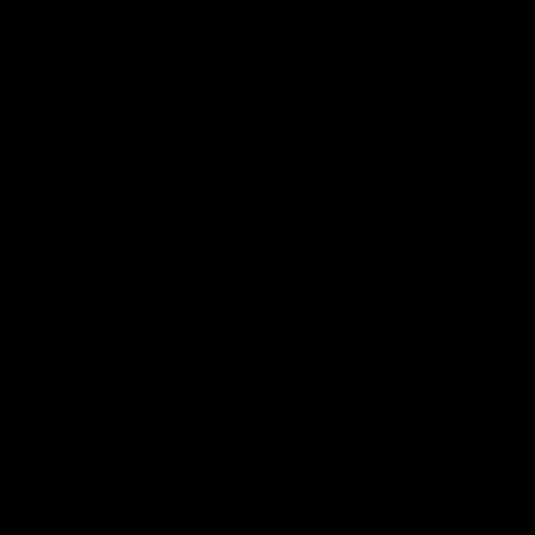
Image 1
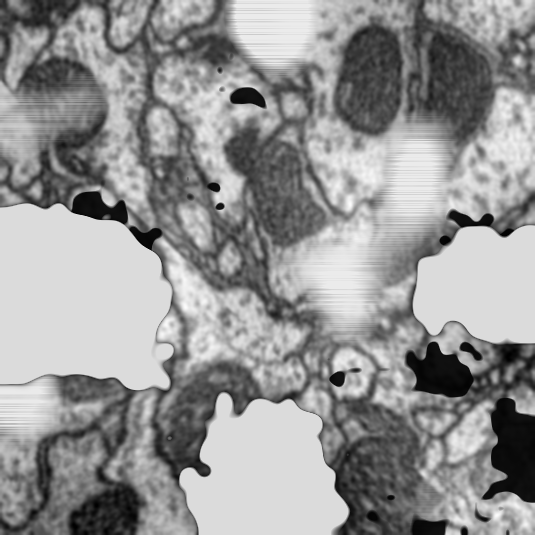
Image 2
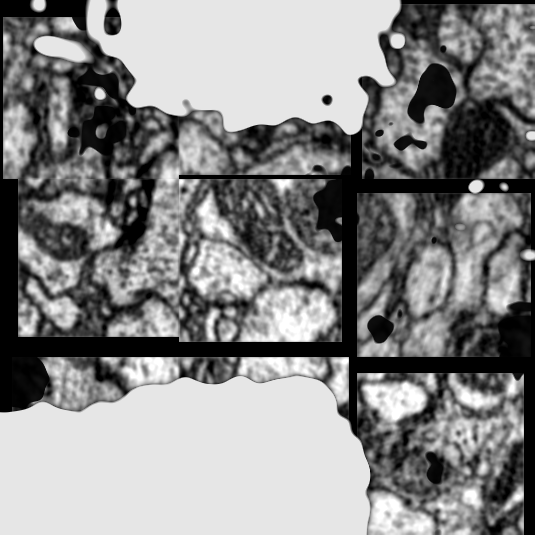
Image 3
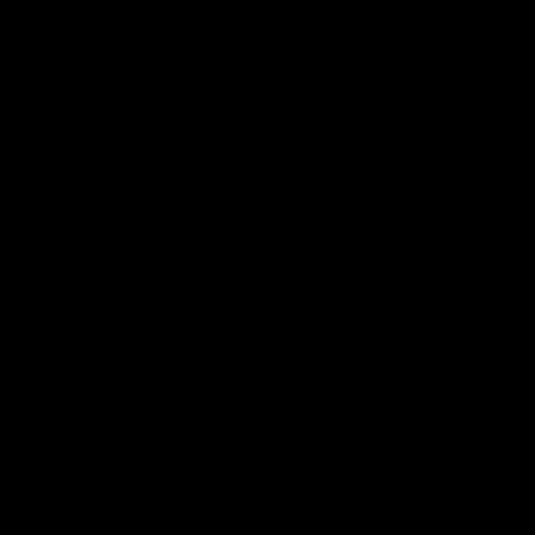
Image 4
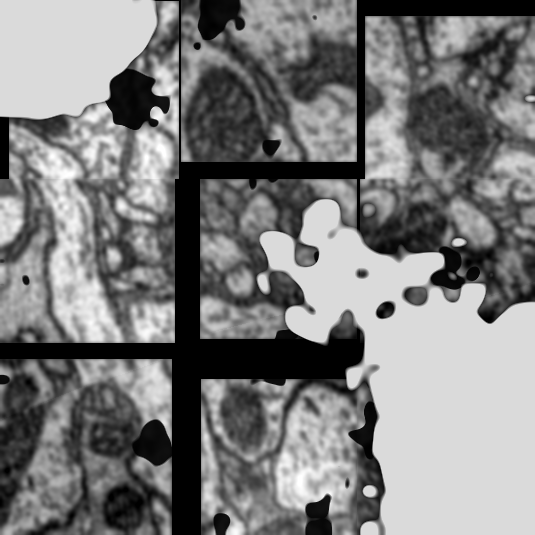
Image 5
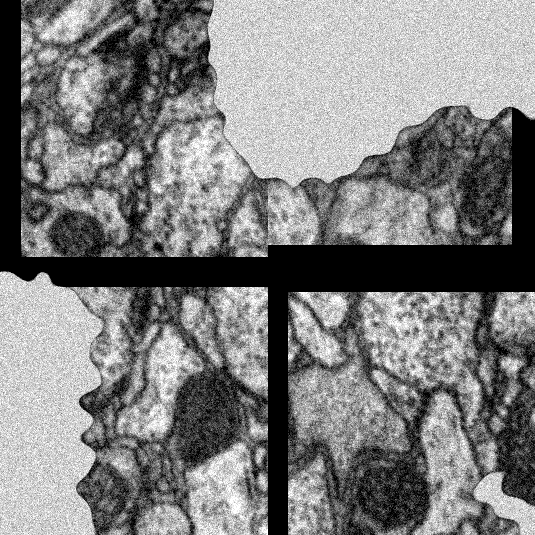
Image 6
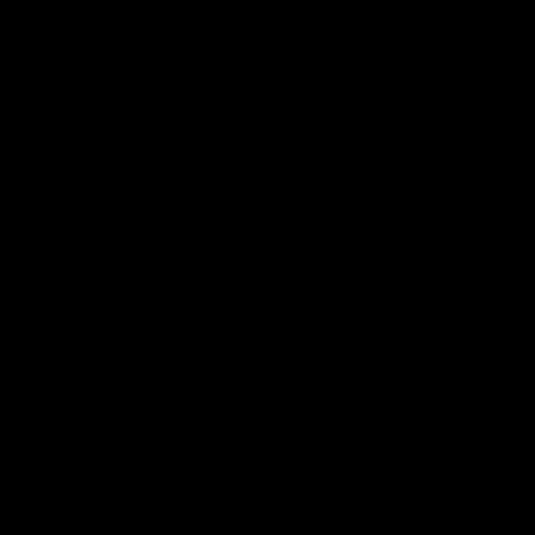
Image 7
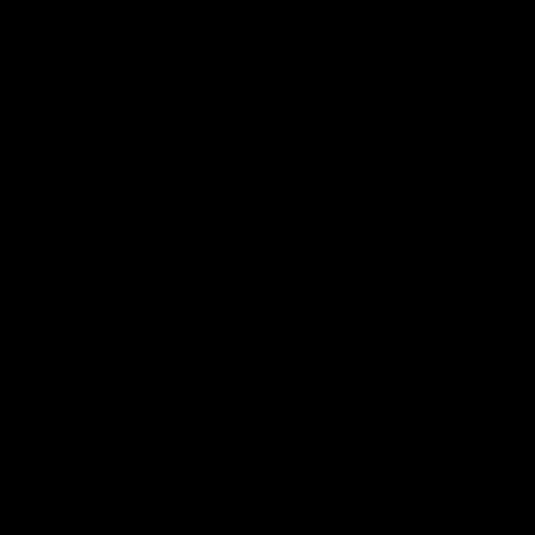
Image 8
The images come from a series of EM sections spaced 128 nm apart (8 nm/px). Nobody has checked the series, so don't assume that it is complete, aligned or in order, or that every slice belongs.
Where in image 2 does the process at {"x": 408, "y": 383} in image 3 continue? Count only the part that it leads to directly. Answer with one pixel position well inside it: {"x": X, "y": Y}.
{"x": 236, "y": 381}

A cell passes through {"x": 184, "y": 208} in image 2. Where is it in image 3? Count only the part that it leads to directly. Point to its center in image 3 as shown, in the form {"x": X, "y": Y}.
{"x": 223, "y": 273}

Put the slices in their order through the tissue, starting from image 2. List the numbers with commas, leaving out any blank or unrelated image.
2, 5, 6, 3

